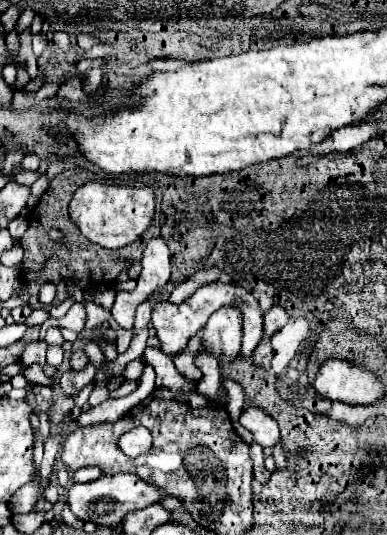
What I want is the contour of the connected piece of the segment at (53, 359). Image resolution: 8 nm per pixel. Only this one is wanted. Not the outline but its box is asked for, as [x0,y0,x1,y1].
[46,346,64,366]

